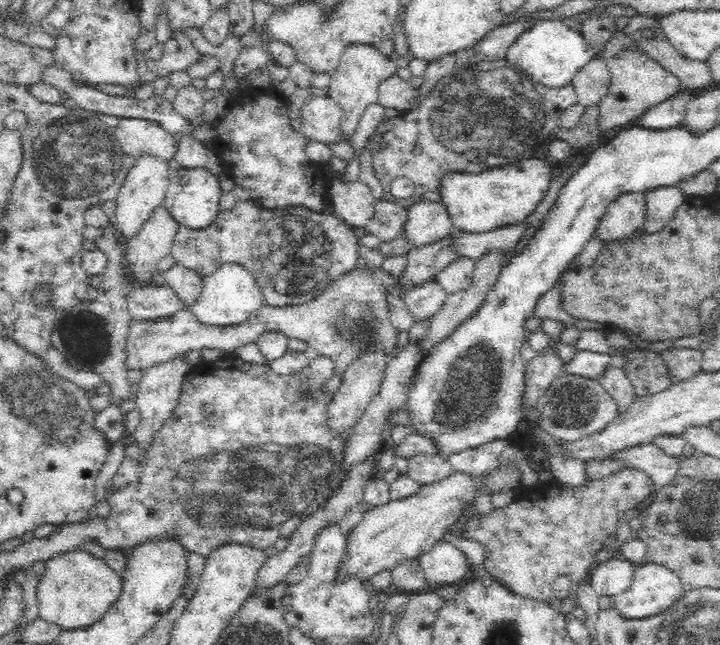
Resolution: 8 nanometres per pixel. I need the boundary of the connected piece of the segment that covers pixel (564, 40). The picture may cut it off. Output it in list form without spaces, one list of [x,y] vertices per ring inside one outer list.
[[[540,19],[520,33],[514,44],[510,44],[505,58],[516,68],[535,77],[545,87],[562,88],[564,85],[571,85],[572,78],[580,68],[599,55],[600,49],[589,47],[580,32],[563,21]]]

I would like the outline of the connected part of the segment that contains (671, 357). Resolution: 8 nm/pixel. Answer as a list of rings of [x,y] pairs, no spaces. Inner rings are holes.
[[[672,347],[661,352],[671,382],[686,380],[702,372],[703,351],[689,347]]]

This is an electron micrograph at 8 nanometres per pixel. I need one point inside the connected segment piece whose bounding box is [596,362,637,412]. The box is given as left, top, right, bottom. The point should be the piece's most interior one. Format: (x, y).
(614, 379)

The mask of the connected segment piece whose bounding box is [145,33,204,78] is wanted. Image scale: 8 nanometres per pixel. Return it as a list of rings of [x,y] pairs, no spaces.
[[[180,33],[170,37],[162,44],[162,56],[158,60],[146,60],[146,68],[158,75],[158,78],[169,77],[173,72],[187,71],[204,58],[192,44],[192,40]]]

